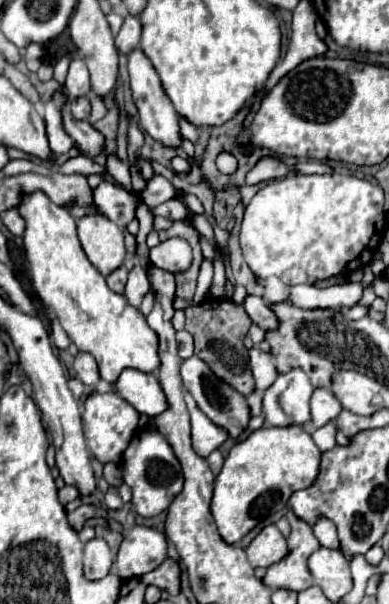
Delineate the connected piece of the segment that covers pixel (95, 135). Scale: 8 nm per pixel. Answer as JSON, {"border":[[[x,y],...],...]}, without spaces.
{"border":[[[70,108],[62,110],[64,116],[64,128],[66,132],[72,136],[72,140],[90,156],[98,156],[100,152],[104,152],[104,134],[98,132],[88,120],[76,120],[70,112]]]}

